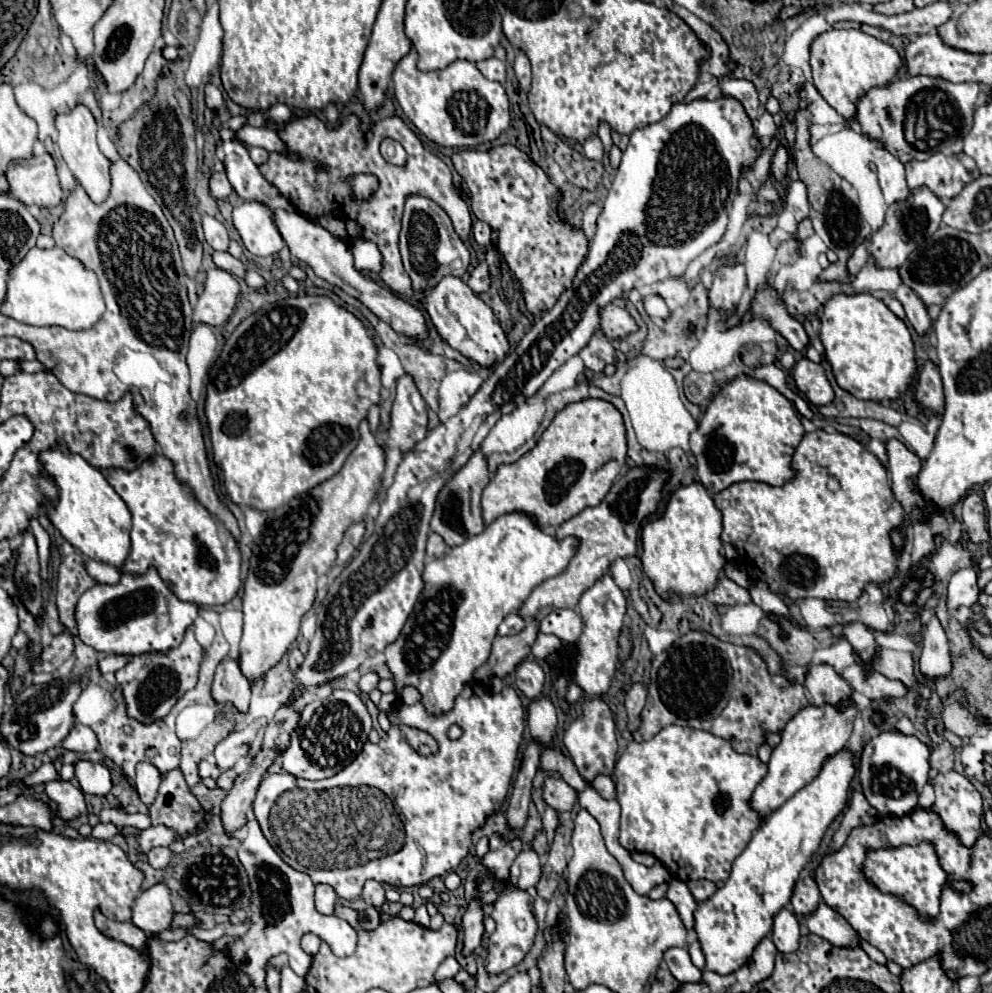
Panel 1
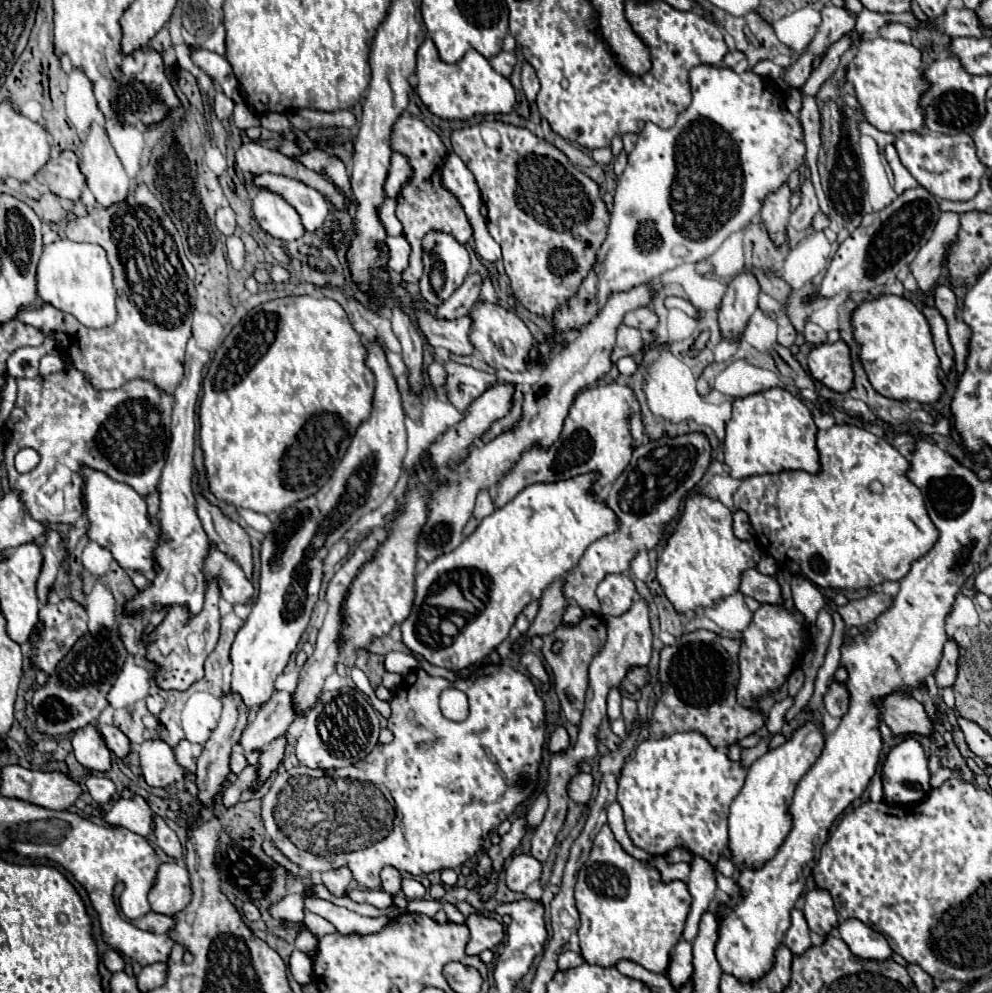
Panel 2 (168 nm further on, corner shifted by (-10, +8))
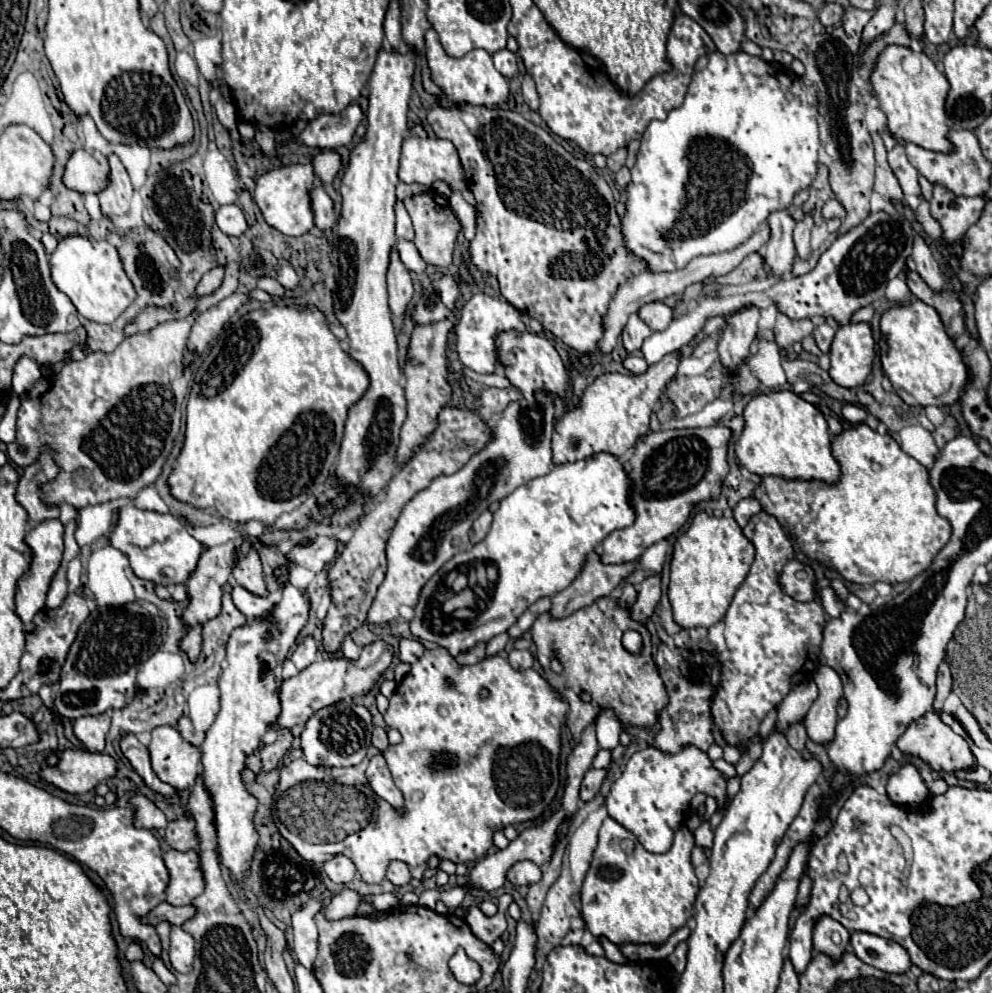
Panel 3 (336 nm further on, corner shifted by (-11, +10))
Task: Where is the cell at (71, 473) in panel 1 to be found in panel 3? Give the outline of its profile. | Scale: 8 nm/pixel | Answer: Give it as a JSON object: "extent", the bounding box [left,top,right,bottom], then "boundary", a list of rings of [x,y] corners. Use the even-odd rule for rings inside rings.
{"extent":[108,505,202,585],"boundary":[[[124,505],[118,509],[118,523],[108,541],[130,559],[130,567],[136,577],[158,585],[178,585],[188,581],[190,571],[196,567],[202,553],[202,543],[188,533],[182,521],[174,519],[170,513],[146,511],[134,505]]]}

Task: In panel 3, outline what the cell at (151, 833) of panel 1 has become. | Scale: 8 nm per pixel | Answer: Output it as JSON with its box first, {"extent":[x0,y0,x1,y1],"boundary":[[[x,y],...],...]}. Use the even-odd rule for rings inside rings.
{"extent":[258,729,292,773],"boundary":[[[288,729],[278,731],[278,739],[274,743],[270,743],[266,749],[258,751],[258,757],[262,759],[262,773],[268,773],[272,769],[278,767],[278,763],[282,761],[282,757],[288,753],[292,745],[292,735]]]}

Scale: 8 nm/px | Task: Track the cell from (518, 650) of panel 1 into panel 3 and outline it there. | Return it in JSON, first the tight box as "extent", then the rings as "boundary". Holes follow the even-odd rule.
{"extent":[550,553,636,619],"boundary":[[[590,553],[580,575],[564,591],[552,597],[550,617],[560,619],[572,615],[574,611],[594,603],[596,599],[608,597],[636,565],[636,561],[622,565],[602,565],[598,555]]]}

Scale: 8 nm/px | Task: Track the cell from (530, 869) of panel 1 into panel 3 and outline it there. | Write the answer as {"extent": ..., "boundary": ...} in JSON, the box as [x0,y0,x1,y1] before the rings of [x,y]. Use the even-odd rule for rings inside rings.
{"extent":[508,861,542,887],"boundary":[[[518,861],[510,867],[508,871],[508,881],[514,885],[514,887],[522,887],[522,885],[530,885],[530,883],[536,883],[540,881],[542,877],[542,871],[536,863],[530,863],[530,861]]]}

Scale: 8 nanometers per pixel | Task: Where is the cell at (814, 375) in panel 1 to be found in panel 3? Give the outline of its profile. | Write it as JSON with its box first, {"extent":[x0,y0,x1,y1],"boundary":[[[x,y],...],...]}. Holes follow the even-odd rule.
{"extent":[828,323,874,389],"boundary":[[[868,323],[838,327],[830,347],[828,373],[834,383],[846,389],[860,387],[872,371],[874,339]]]}

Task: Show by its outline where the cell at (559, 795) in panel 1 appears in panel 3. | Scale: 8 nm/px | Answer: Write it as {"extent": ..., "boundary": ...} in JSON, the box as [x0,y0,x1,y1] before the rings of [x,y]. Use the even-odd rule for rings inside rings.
{"extent":[580,769,606,801],"boundary":[[[588,769],[580,787],[580,799],[582,801],[594,799],[594,795],[600,791],[604,777],[606,777],[606,769]]]}

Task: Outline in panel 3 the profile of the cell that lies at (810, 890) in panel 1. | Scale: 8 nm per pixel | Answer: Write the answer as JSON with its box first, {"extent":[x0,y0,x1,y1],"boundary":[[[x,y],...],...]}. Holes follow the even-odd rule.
{"extent":[814,915,850,959],"boundary":[[[822,915],[814,923],[814,949],[820,953],[830,955],[832,959],[840,959],[842,953],[848,949],[850,933],[830,915]]]}

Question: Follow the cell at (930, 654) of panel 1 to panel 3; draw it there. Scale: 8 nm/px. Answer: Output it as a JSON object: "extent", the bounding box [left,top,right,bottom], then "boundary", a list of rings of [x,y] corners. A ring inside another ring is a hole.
{"extent":[934,661,952,711],"boundary":[[[944,661],[942,665],[940,665],[940,669],[938,669],[938,693],[936,693],[936,701],[934,701],[934,709],[936,711],[942,711],[942,703],[944,703],[944,699],[950,695],[950,691],[952,691],[952,675],[950,675],[950,667],[948,667],[948,663]]]}

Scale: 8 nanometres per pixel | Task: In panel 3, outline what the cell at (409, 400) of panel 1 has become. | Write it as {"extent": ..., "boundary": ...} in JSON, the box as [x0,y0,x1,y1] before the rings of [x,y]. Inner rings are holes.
{"extent":[388,251,414,323],"boundary":[[[392,251],[390,267],[388,267],[388,295],[390,295],[390,311],[394,319],[398,319],[400,323],[406,317],[406,309],[408,309],[408,303],[412,301],[412,293],[414,289],[412,289],[410,273],[398,259],[398,253]]]}

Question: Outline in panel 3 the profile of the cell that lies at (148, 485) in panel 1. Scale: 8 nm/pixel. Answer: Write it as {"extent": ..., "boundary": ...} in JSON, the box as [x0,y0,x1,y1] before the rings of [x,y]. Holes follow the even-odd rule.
{"extent":[232,585,272,621],"boundary":[[[234,585],[232,587],[232,601],[234,605],[252,621],[252,619],[268,619],[270,611],[272,611],[272,603],[268,601],[268,597],[260,597],[260,595],[250,595],[250,591],[246,591],[244,587]]]}

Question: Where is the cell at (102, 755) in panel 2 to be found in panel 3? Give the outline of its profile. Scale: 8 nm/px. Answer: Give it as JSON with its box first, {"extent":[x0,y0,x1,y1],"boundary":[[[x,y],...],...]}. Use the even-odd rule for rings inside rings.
{"extent":[74,715,110,753],"boundary":[[[88,715],[74,721],[74,735],[90,753],[102,753],[106,747],[106,735],[110,729],[110,717],[102,715]]]}

